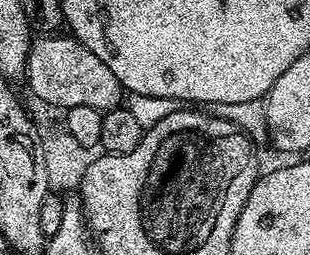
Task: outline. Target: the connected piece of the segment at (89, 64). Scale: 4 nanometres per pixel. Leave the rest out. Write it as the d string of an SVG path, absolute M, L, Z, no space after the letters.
M42 34L30 45L30 57L26 63L25 79L30 80L30 88L46 104L55 104L59 110L72 106L92 106L103 113L109 108L119 107L124 100L122 83L73 35Z

